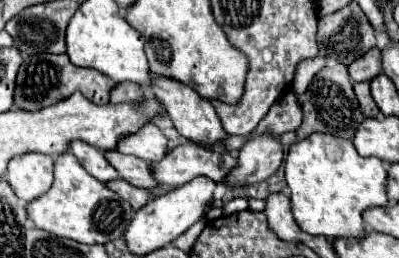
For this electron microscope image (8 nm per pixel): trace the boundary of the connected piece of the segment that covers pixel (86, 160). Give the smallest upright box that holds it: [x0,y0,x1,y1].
[71,141,119,183]

